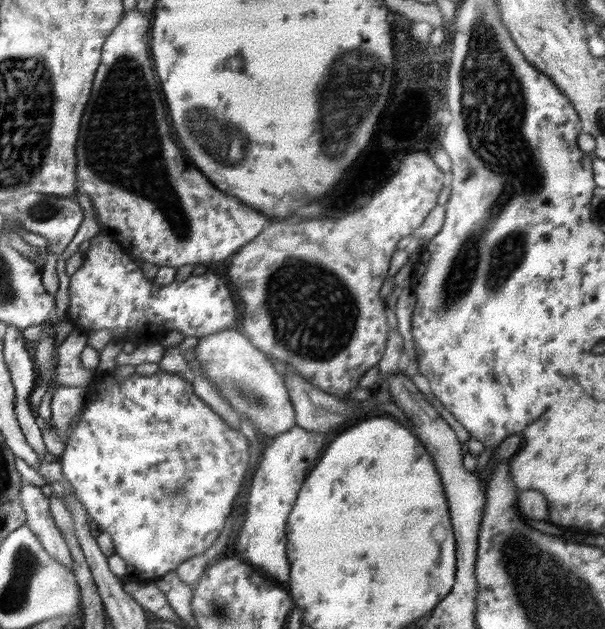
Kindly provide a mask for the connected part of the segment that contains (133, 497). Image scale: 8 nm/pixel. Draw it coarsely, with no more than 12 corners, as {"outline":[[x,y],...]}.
{"outline":[[180,376],[88,389],[60,458],[134,581],[212,552],[246,437]]}

